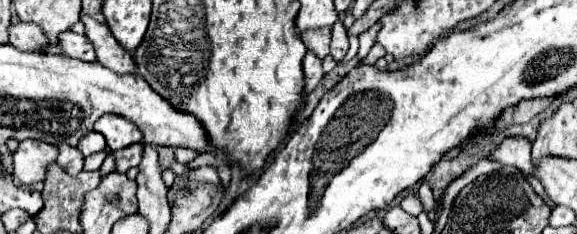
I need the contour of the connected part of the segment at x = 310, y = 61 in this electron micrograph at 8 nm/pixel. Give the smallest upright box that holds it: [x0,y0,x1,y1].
[302,52,324,96]

